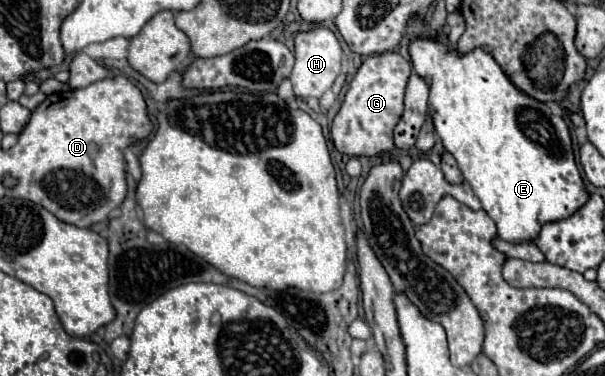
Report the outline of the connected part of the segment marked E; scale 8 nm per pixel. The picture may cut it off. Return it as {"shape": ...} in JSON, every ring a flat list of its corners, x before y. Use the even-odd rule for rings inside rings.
{"shape":[[445,33,431,39,415,37,409,43,413,71,429,79,429,117,443,147,455,157,465,181,473,187,487,215,497,223,499,237,509,243,523,243,537,237,543,223,559,221,575,213,585,201,587,191,573,159,569,129,561,115,555,115,547,103,523,95,487,51,477,47,467,55,447,45]]}

